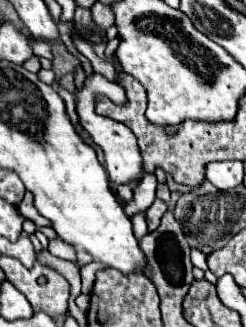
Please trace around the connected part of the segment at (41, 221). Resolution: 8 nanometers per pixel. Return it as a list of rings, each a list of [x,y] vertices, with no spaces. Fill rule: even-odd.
[[[29,191],[25,192],[23,202],[19,204],[19,212],[21,212],[25,218],[33,220],[37,228],[41,228],[41,226],[51,226],[51,222],[47,222],[43,216],[39,216],[39,214],[37,214],[37,210],[35,210],[33,203],[33,195]]]

